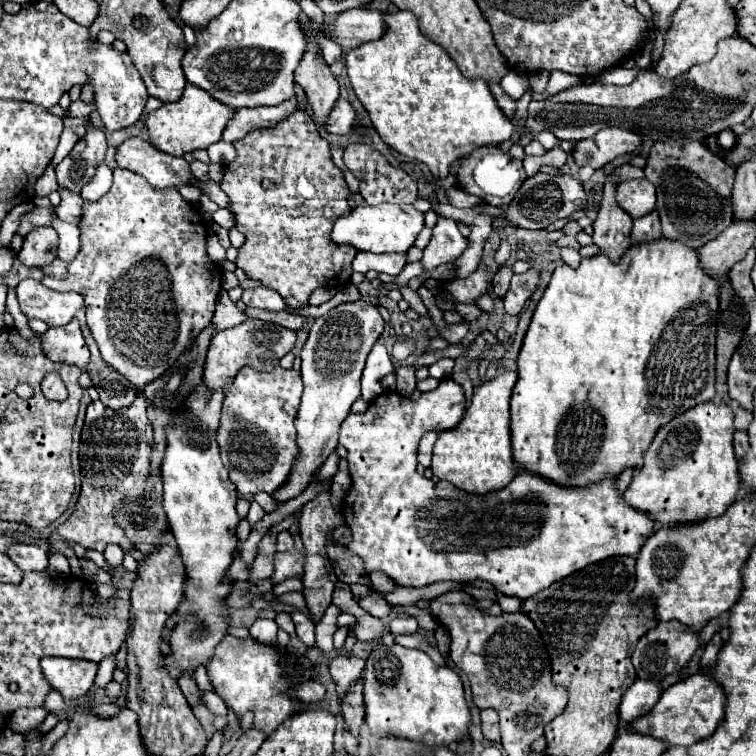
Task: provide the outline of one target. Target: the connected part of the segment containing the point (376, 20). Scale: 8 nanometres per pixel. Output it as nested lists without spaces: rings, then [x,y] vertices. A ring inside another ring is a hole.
[[[354,8],[342,12],[330,26],[324,26],[324,34],[336,36],[342,48],[358,48],[368,40],[378,40],[386,32],[384,12],[372,8]]]

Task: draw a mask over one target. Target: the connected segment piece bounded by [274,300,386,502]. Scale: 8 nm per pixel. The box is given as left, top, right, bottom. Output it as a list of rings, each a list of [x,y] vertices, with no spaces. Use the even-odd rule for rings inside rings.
[[[364,300],[340,304],[316,318],[310,328],[308,340],[302,348],[302,380],[304,394],[296,418],[300,462],[296,462],[296,474],[288,478],[284,490],[276,490],[274,498],[286,502],[296,498],[312,480],[314,470],[328,458],[328,454],[338,446],[340,422],[350,414],[350,406],[360,398],[360,376],[364,362],[372,346],[384,332],[384,318],[374,304]]]

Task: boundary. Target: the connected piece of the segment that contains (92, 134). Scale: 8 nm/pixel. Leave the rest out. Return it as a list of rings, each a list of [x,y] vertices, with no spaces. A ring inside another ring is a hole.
[[[88,122],[86,130],[88,132],[76,142],[72,152],[56,166],[58,184],[72,192],[80,192],[80,188],[94,176],[94,170],[104,162],[104,152],[108,148],[106,134],[100,128]]]

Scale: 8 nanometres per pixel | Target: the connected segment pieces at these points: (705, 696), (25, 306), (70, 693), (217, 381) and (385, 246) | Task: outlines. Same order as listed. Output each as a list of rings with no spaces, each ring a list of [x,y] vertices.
[[[694,674],[664,690],[658,704],[648,714],[638,718],[638,722],[632,722],[632,728],[636,732],[660,738],[670,746],[692,746],[694,742],[712,736],[720,722],[724,722],[724,708],[726,692],[718,680],[710,674]]]
[[[22,280],[16,286],[20,308],[28,318],[40,318],[48,326],[64,326],[74,318],[84,298],[78,292],[56,292],[38,280]]]
[[[42,658],[40,668],[52,690],[60,692],[66,700],[74,700],[94,686],[98,664],[72,658]]]
[[[248,318],[246,322],[228,328],[228,330],[220,330],[212,336],[210,342],[210,350],[206,356],[206,366],[204,366],[204,382],[208,384],[210,390],[218,390],[220,386],[224,386],[226,378],[236,376],[238,370],[242,366],[252,366],[258,370],[274,370],[280,362],[280,358],[290,352],[296,344],[296,332],[290,328],[284,328],[280,324],[274,322],[264,322],[264,320],[256,320],[256,318]]]
[[[380,204],[380,206],[356,206],[348,216],[342,216],[336,220],[332,230],[332,240],[336,244],[350,244],[356,250],[366,250],[374,254],[384,252],[406,252],[420,230],[424,228],[424,214],[416,210],[412,204]]]

